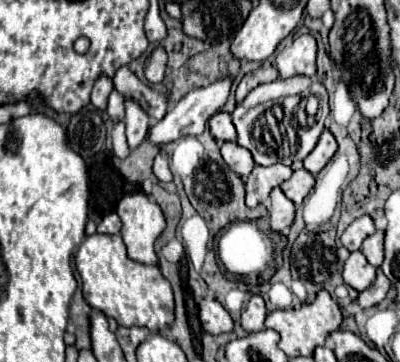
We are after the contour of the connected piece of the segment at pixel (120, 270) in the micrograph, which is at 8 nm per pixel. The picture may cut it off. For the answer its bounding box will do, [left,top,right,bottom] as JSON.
[75,234,175,332]

